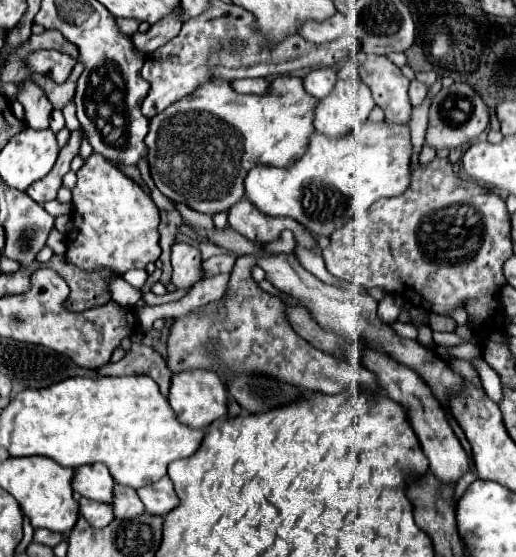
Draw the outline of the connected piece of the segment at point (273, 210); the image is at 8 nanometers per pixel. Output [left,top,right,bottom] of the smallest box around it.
[244,121,410,237]

